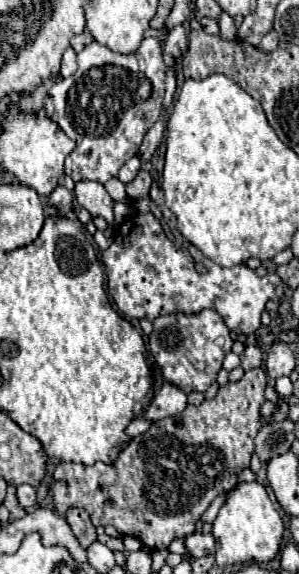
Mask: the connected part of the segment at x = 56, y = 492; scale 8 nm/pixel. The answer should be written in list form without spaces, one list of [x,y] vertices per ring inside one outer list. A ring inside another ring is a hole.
[[[261,367],[247,371],[239,381],[219,387],[215,399],[203,401],[201,405],[187,405],[183,413],[157,421],[157,433],[151,433],[151,437],[141,435],[131,439],[113,465],[105,465],[101,461],[89,467],[77,463],[59,463],[53,471],[51,483],[55,511],[59,515],[67,515],[69,509],[79,507],[87,511],[95,527],[113,525],[121,535],[137,537],[151,551],[167,549],[173,539],[191,535],[195,531],[199,517],[211,505],[211,501],[219,497],[219,493],[235,487],[237,475],[243,471],[243,467],[249,467],[253,439],[261,429],[259,409],[265,401],[265,385],[267,375]]]

